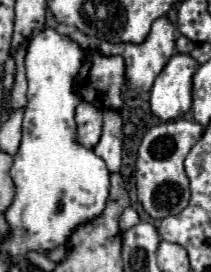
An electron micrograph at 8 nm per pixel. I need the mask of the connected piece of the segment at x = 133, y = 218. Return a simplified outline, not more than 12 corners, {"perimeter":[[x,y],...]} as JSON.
{"perimeter":[[127,207],[119,218],[121,231],[140,223],[138,213]]}

